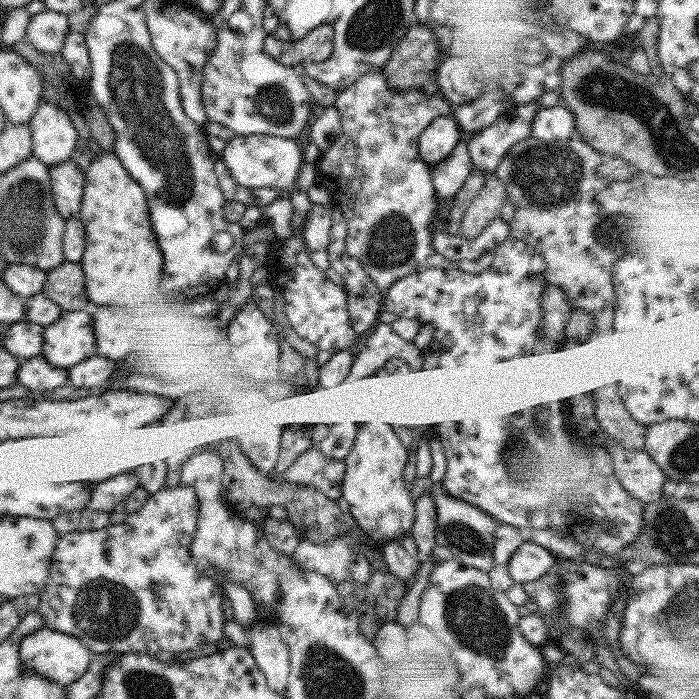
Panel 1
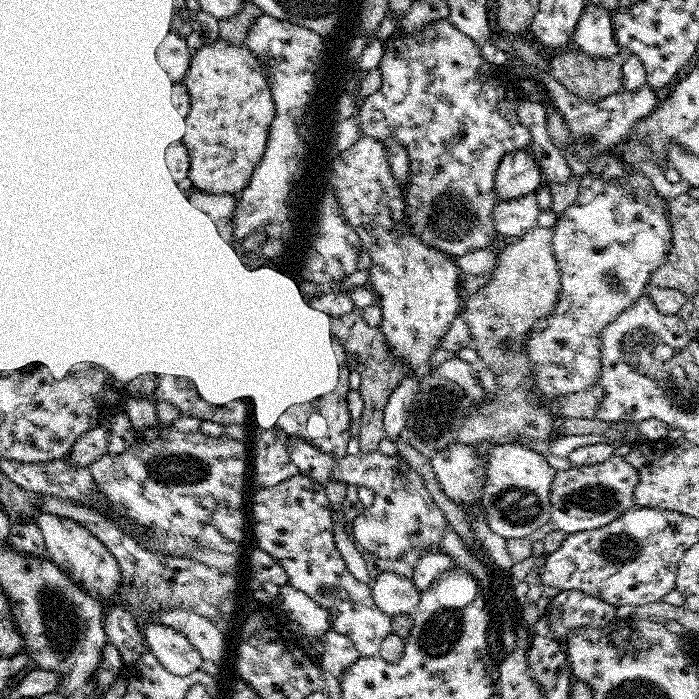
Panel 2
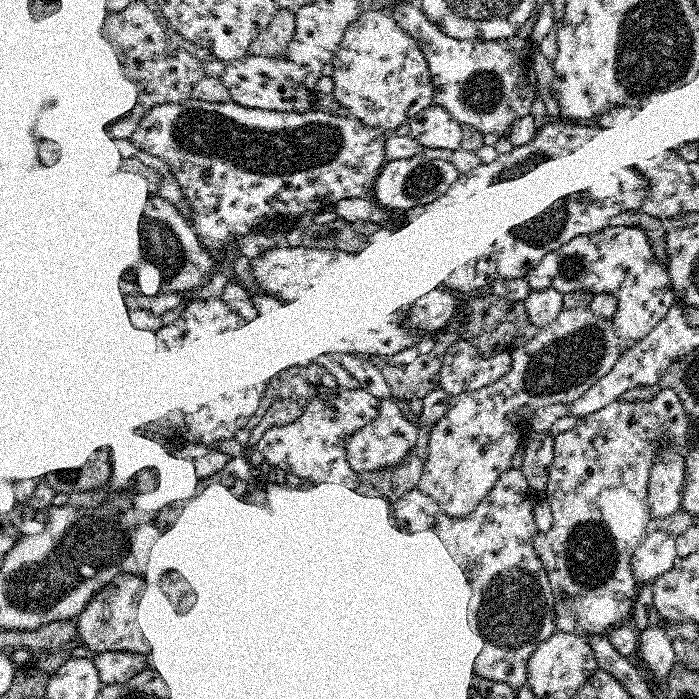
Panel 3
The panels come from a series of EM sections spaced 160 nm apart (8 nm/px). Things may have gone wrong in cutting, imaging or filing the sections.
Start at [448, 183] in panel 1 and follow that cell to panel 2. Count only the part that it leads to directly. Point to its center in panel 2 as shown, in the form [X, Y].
[514, 218]

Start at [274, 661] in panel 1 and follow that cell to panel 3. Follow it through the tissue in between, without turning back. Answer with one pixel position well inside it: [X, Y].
[644, 364]

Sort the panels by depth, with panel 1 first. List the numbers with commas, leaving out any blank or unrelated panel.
1, 3, 2

